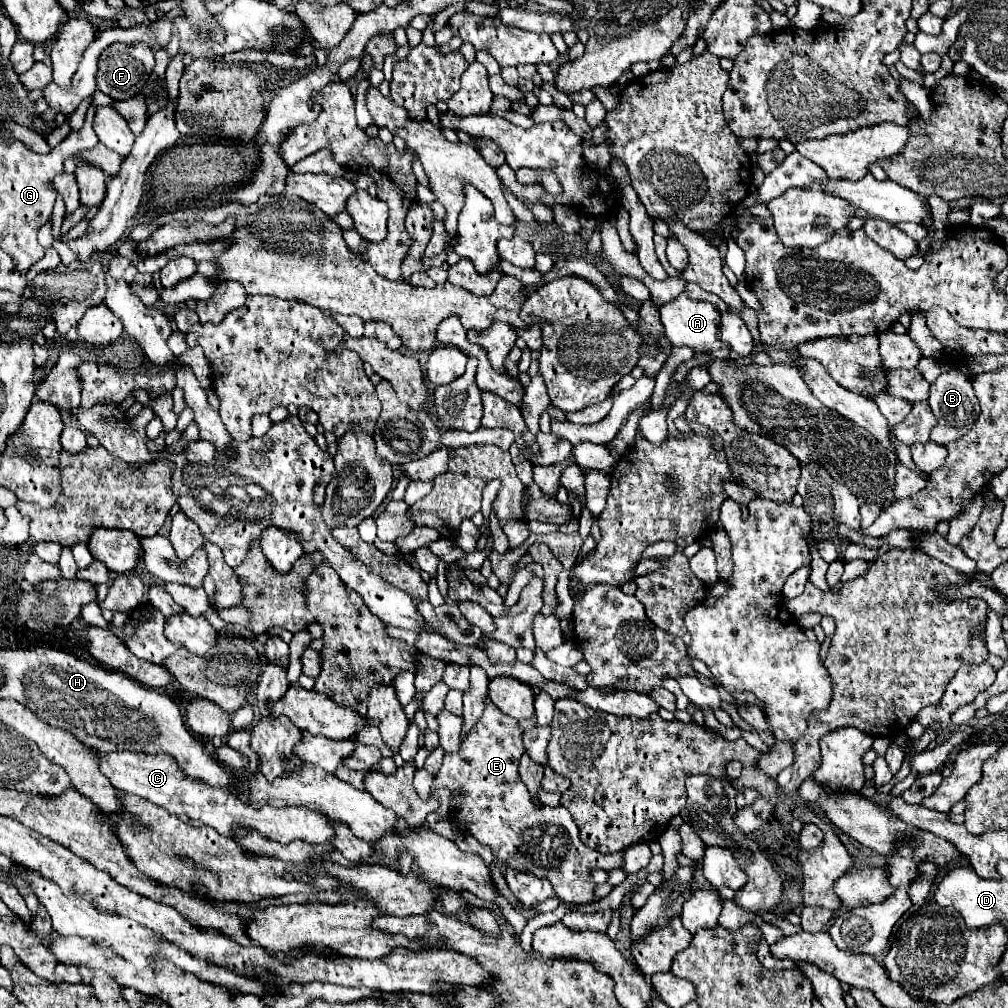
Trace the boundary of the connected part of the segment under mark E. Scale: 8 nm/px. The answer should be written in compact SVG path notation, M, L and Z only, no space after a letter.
M487 701L483 717L461 743L461 749L457 753L445 753L433 787L449 787L451 793L457 789L465 791L461 807L455 811L453 819L463 833L469 833L491 847L497 861L507 863L517 871L549 879L557 897L565 903L589 903L595 889L589 871L595 867L605 871L621 867L624 851L601 855L585 847L571 813L563 805L537 805L533 797L529 797L517 771L523 753L523 731L519 723L513 721L513 717L505 717L505 713Z

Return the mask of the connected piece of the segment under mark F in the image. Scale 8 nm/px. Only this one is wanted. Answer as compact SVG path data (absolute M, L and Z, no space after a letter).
M113 43L99 57L97 87L113 99L135 97L155 67L155 55L143 43Z

